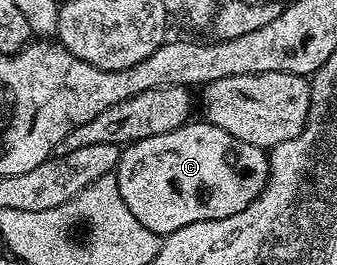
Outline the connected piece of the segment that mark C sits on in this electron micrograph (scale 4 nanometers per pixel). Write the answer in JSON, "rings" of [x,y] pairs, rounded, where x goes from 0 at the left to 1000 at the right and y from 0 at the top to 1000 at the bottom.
{"rings":[[[567,453],[552,472],[522,483],[510,498],[487,498],[475,513],[439,513],[436,521],[415,525],[412,536],[389,536],[380,551],[383,566],[386,717],[380,702],[380,758],[386,796],[392,800],[392,815],[404,815],[404,830],[415,830],[415,845],[427,845],[427,860],[439,860],[448,875],[472,891],[522,875],[558,845],[653,830],[677,815],[700,815],[700,800],[724,800],[724,785],[736,785],[736,770],[748,770],[748,755],[760,755],[772,740],[772,725],[789,706],[789,683],[801,660],[801,600],[780,555],[760,543],[724,543],[724,528],[700,528],[700,513],[688,513],[677,498],[641,483],[629,464],[608,453]]]}

